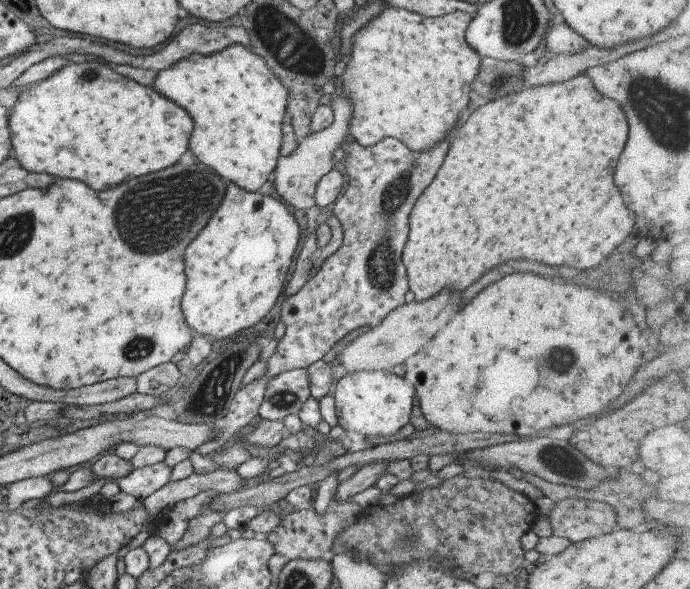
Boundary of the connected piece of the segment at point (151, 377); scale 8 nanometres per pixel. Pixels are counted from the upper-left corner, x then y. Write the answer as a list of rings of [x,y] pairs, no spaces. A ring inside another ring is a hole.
[[[167,361],[137,375],[135,388],[138,393],[159,397],[159,394],[163,394],[175,384],[179,384],[181,375],[177,364]]]

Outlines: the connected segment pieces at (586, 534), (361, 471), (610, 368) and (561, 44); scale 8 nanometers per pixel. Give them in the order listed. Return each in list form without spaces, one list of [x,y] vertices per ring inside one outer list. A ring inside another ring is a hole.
[[[587,499],[557,501],[547,516],[552,534],[572,543],[603,537],[616,526],[616,514],[607,503]]]
[[[388,460],[377,461],[361,468],[357,468],[350,478],[338,483],[334,495],[332,496],[331,503],[342,503],[367,490],[369,486],[374,486],[375,481],[383,475],[384,466],[388,463]]]
[[[517,272],[517,274],[509,274],[503,280],[499,280],[499,282],[491,284],[491,286],[483,288],[467,306],[461,308],[461,312],[456,314],[453,320],[450,320],[419,350],[416,350],[407,360],[402,362],[405,364],[403,378],[413,385],[414,395],[417,396],[417,402],[419,402],[423,418],[430,425],[446,432],[515,434],[515,436],[521,436],[521,439],[525,439],[531,434],[538,435],[540,431],[541,436],[569,442],[571,432],[579,425],[588,424],[591,416],[595,416],[606,408],[610,402],[618,398],[626,382],[630,379],[630,376],[635,373],[634,370],[642,364],[648,363],[648,343],[645,343],[642,332],[624,309],[622,300],[611,301],[611,298],[608,298],[607,294],[604,294],[607,287],[611,287],[609,278],[606,278],[596,286],[589,285],[589,288],[577,288],[576,285],[567,284],[563,280],[549,280],[549,278],[543,278],[543,276]],[[501,340],[503,340],[503,344],[507,342],[505,348],[497,348],[497,344],[501,344]],[[553,360],[557,360],[557,364],[561,364],[559,370],[557,368],[553,370]],[[561,384],[577,384],[577,388],[561,388]]]
[[[552,14],[551,24],[544,34],[548,54],[575,54],[588,45],[558,14]]]

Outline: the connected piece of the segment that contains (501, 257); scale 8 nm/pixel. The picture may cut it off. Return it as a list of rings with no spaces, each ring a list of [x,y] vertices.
[[[577,75],[572,79],[548,85],[521,88],[501,98],[490,100],[485,105],[475,108],[475,112],[469,112],[469,118],[462,120],[455,128],[455,132],[453,142],[448,144],[449,150],[445,154],[443,164],[440,164],[437,172],[433,175],[433,180],[417,197],[408,216],[408,235],[400,259],[405,267],[407,280],[409,280],[408,288],[415,301],[430,299],[443,286],[451,286],[455,290],[465,290],[485,270],[491,270],[493,266],[507,262],[509,256],[515,256],[515,260],[545,262],[551,266],[595,268],[600,271],[609,271],[609,255],[625,240],[631,226],[633,226],[633,212],[629,212],[625,208],[621,194],[617,192],[613,178],[611,178],[615,162],[617,162],[617,158],[623,150],[625,138],[627,138],[627,120],[625,120],[623,110],[613,100],[609,100],[601,94],[587,75]]]

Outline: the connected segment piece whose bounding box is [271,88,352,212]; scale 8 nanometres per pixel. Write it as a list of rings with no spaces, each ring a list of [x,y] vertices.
[[[342,88],[341,95],[331,100],[330,105],[333,113],[333,122],[323,130],[311,133],[296,143],[296,149],[292,153],[284,157],[279,156],[272,170],[273,193],[278,194],[281,202],[291,204],[293,208],[303,212],[314,205],[312,196],[315,186],[317,186],[319,179],[333,167],[331,152],[343,144],[342,140],[348,134],[348,124],[352,117],[352,103],[346,90]]]

